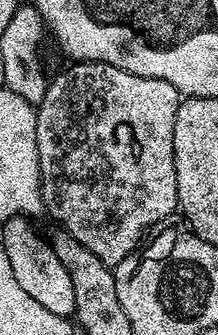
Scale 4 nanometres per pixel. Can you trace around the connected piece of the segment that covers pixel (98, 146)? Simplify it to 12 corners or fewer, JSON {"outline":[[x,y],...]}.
{"outline":[[95,62],[36,108],[47,215],[115,269],[177,211],[170,82]]}

